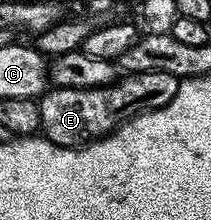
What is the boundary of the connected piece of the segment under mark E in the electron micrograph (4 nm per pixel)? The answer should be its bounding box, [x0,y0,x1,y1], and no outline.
[38,73,179,147]

